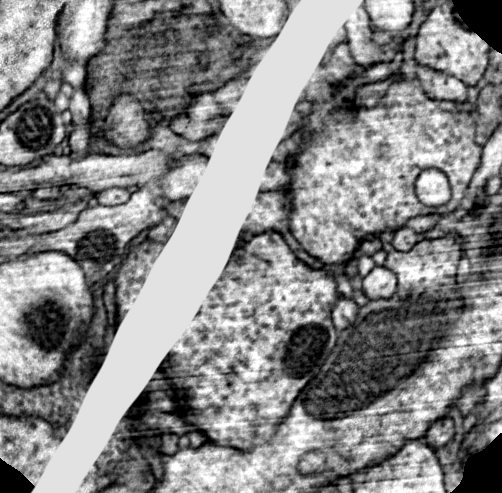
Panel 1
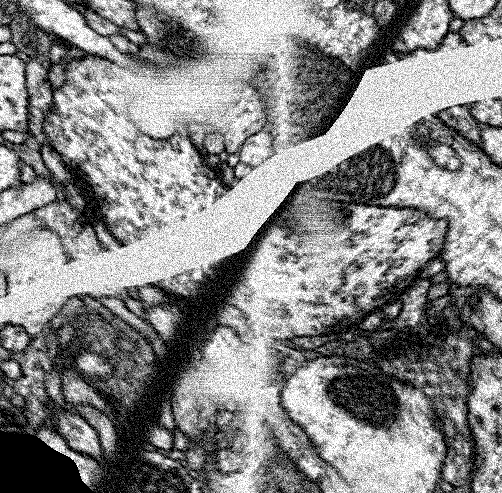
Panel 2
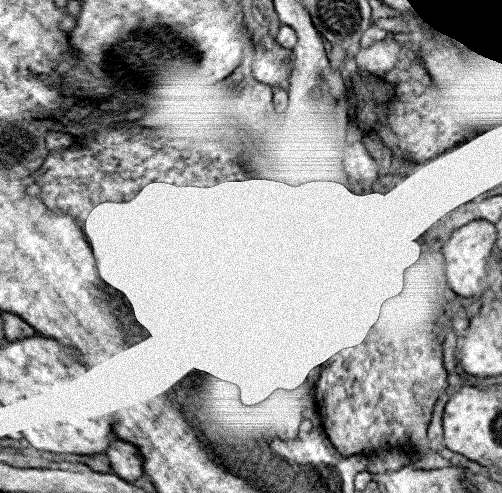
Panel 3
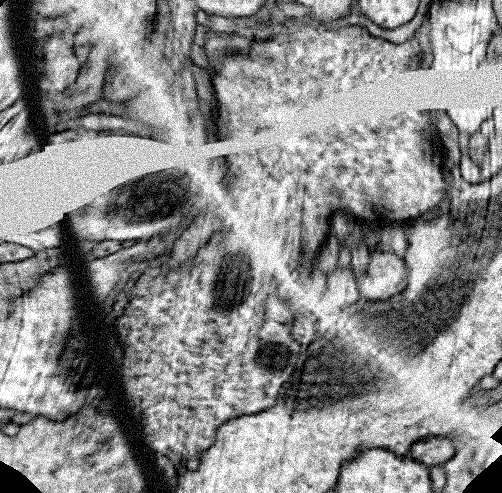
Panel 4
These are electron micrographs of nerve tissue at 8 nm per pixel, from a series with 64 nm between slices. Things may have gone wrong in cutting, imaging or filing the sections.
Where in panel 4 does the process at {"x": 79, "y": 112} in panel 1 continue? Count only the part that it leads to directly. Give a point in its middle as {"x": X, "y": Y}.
{"x": 61, "y": 59}

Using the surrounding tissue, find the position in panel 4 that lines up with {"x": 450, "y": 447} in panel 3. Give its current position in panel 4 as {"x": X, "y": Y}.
{"x": 412, "y": 16}

